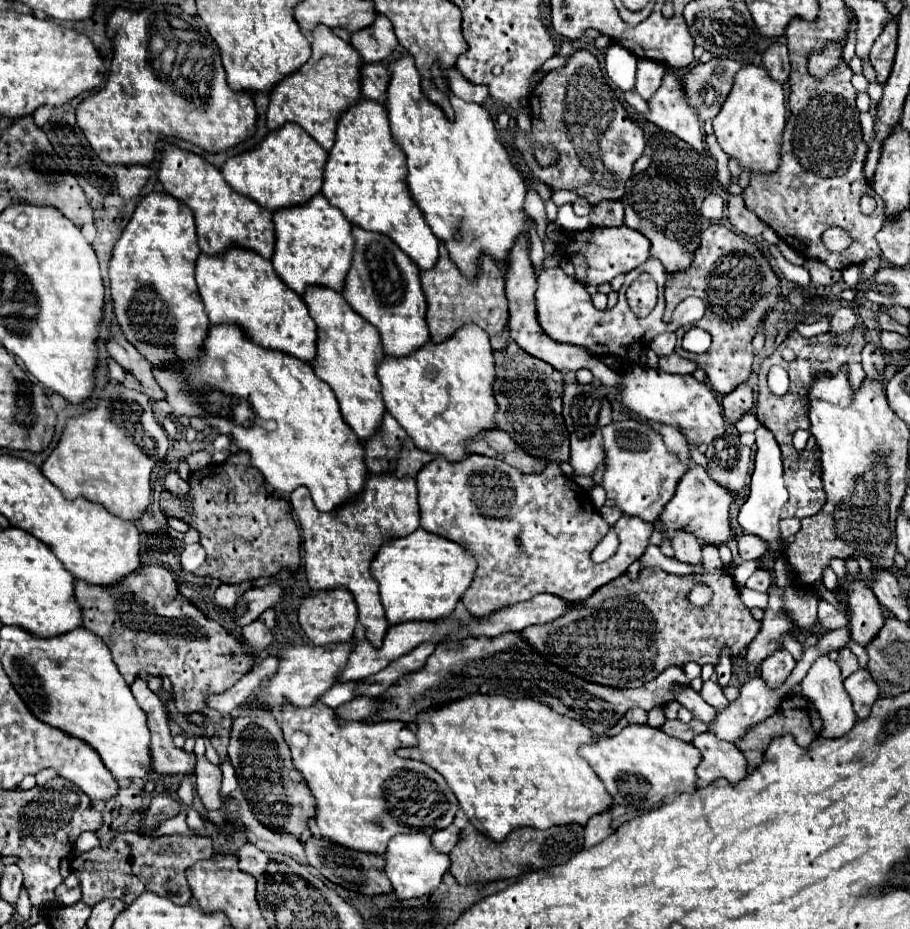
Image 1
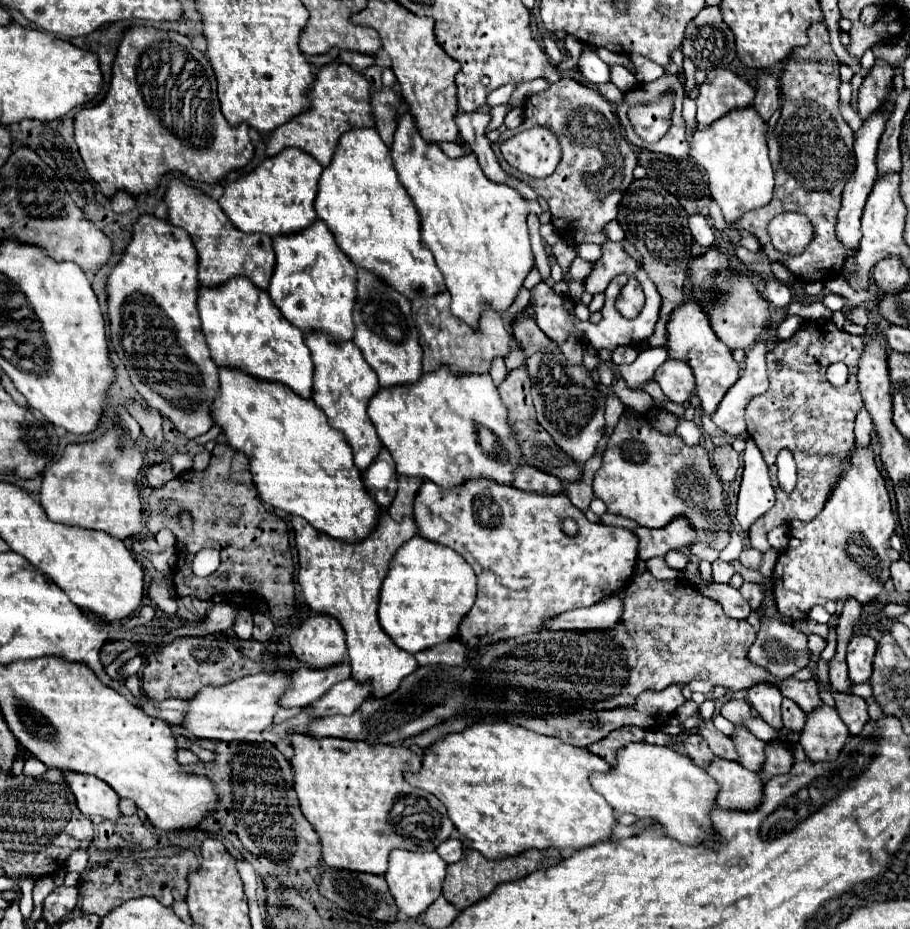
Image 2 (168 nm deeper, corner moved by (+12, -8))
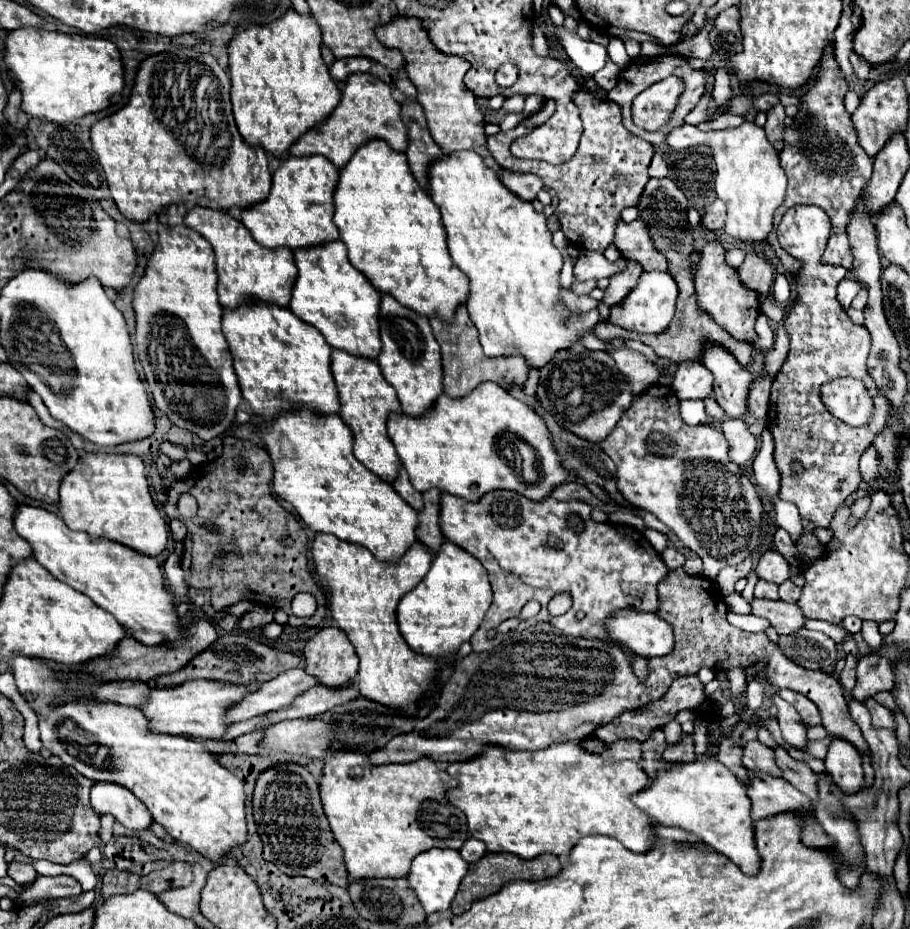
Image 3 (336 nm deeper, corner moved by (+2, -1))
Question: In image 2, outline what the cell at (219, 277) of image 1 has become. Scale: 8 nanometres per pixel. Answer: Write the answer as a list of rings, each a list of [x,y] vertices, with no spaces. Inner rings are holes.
[[[231,277],[231,281],[219,285],[219,289],[203,289],[203,285],[199,285],[197,309],[205,341],[217,365],[235,367],[259,379],[285,383],[297,395],[305,399],[311,397],[313,363],[303,333],[275,309],[267,291],[255,289],[247,277]]]

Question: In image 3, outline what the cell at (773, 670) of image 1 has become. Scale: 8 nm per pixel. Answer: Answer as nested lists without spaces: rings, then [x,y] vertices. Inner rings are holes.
[[[777,694],[773,696],[773,704],[777,706],[777,722],[781,726],[783,740],[789,746],[797,748],[797,750],[805,750],[807,748],[807,742],[809,742],[807,740],[807,734],[805,734],[807,732],[807,726],[803,724],[803,720],[797,714],[797,710],[789,702],[781,700]]]

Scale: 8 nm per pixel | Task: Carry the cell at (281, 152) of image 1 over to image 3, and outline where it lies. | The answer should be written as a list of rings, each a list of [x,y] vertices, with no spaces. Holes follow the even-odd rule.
[[[321,154],[295,158],[289,156],[273,174],[271,194],[265,202],[259,202],[241,212],[241,222],[251,236],[265,248],[311,248],[333,240],[339,240],[339,230],[333,222],[335,206],[333,192],[339,182],[339,170]]]

